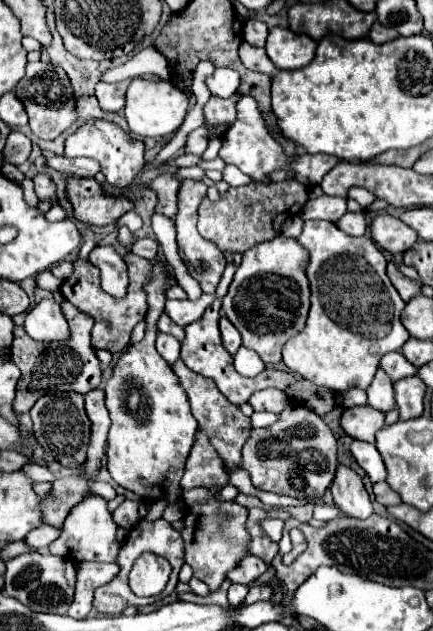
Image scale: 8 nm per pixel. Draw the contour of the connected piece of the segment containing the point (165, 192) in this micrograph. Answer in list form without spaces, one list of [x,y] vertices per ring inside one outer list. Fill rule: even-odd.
[[[166,172],[152,180],[152,190],[158,194],[158,206],[156,212],[170,218],[174,222],[176,218],[176,194],[178,194],[180,182],[174,180],[172,172]]]

